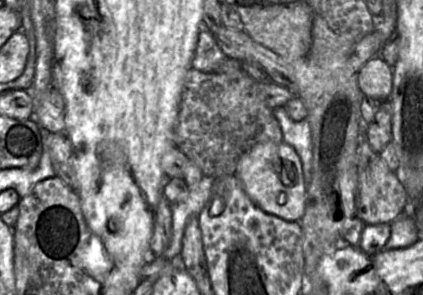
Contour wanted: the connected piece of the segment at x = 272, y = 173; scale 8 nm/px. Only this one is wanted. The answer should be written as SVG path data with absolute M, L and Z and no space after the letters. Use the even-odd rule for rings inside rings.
M284 141L254 145L238 161L234 174L246 194L261 210L287 221L299 222L305 212L307 186L301 160L295 149Z

